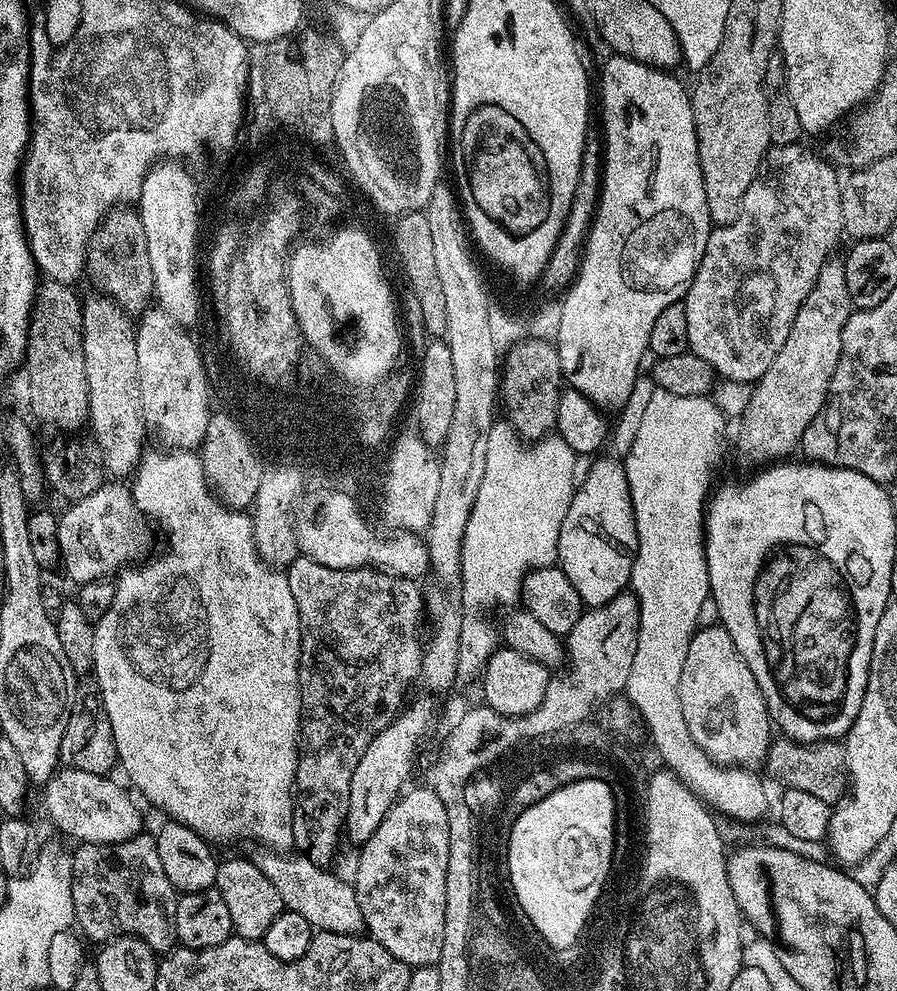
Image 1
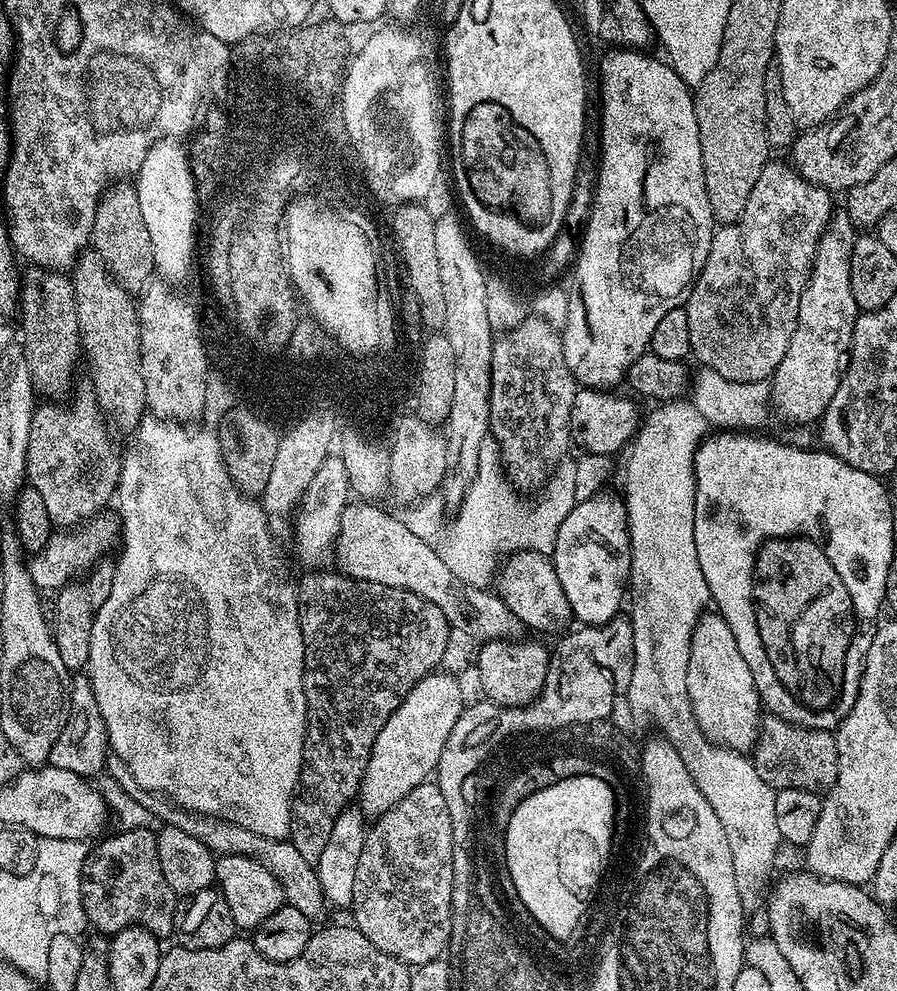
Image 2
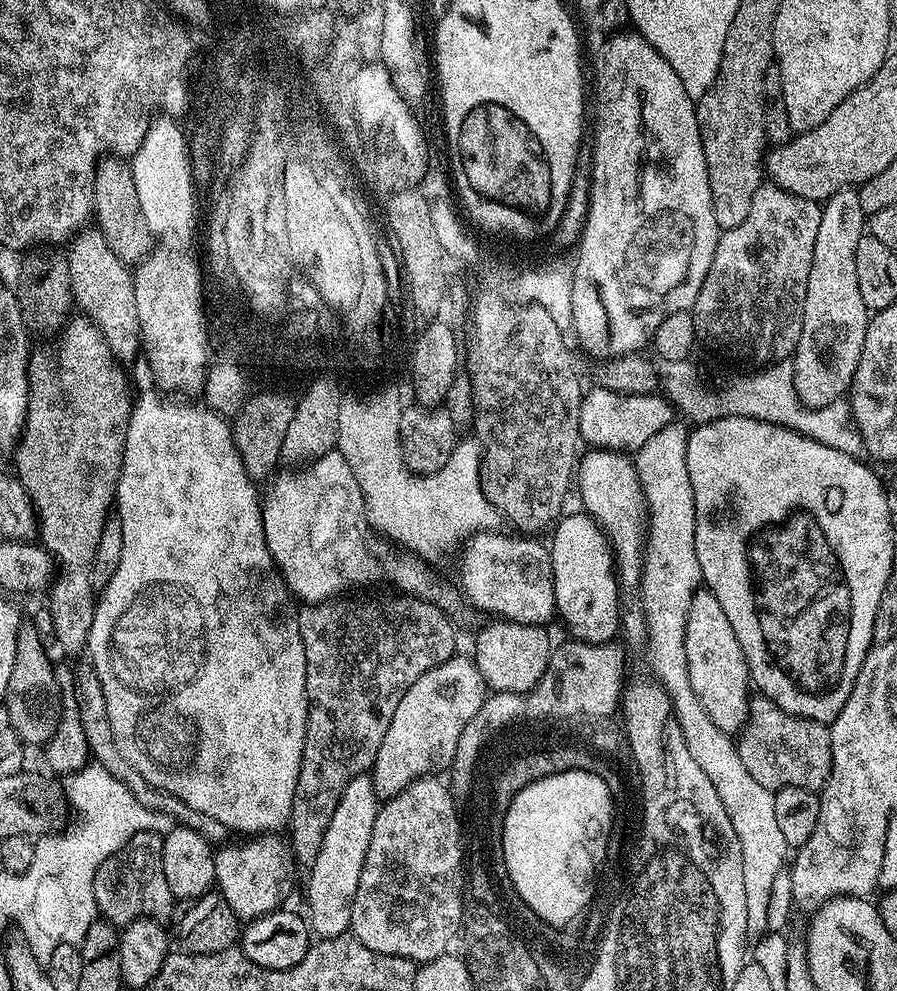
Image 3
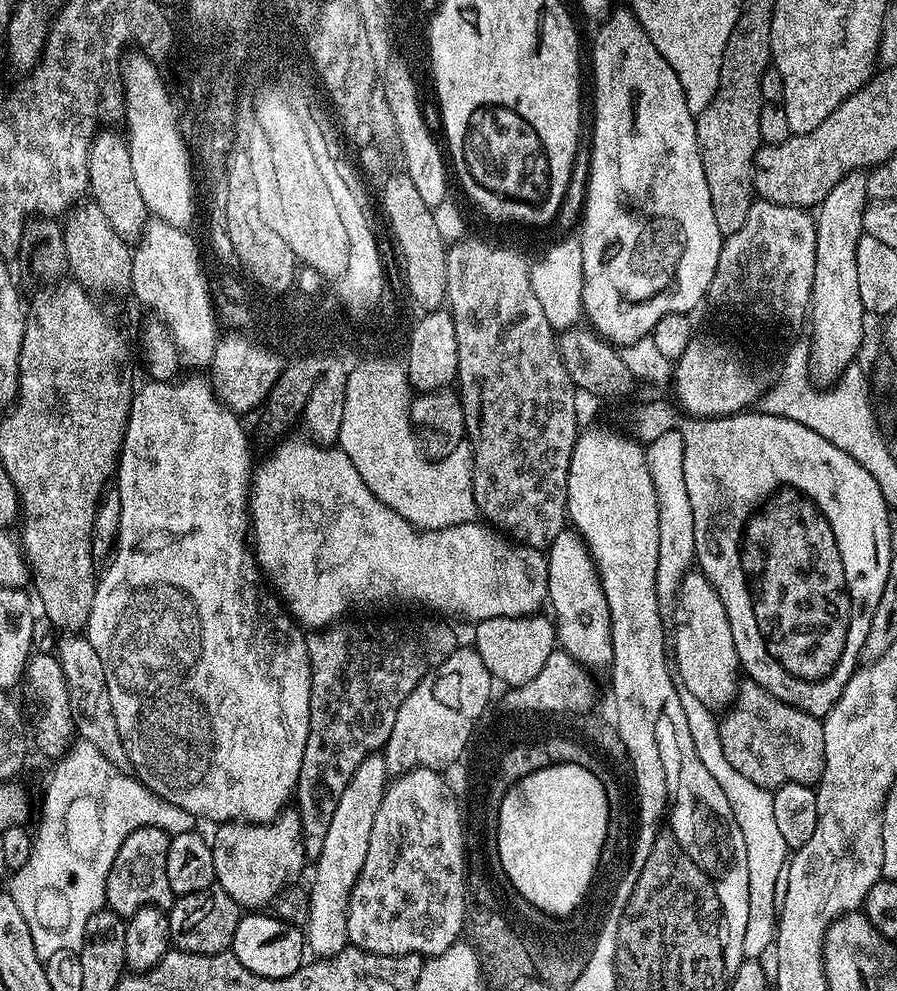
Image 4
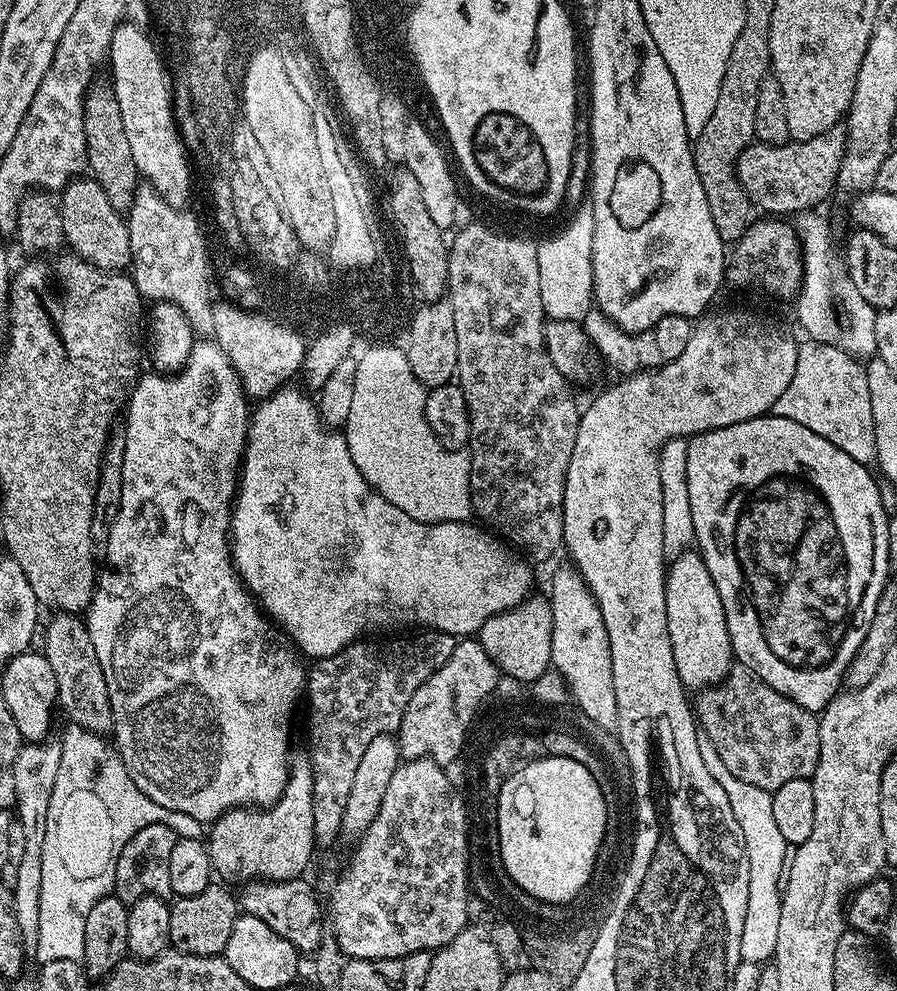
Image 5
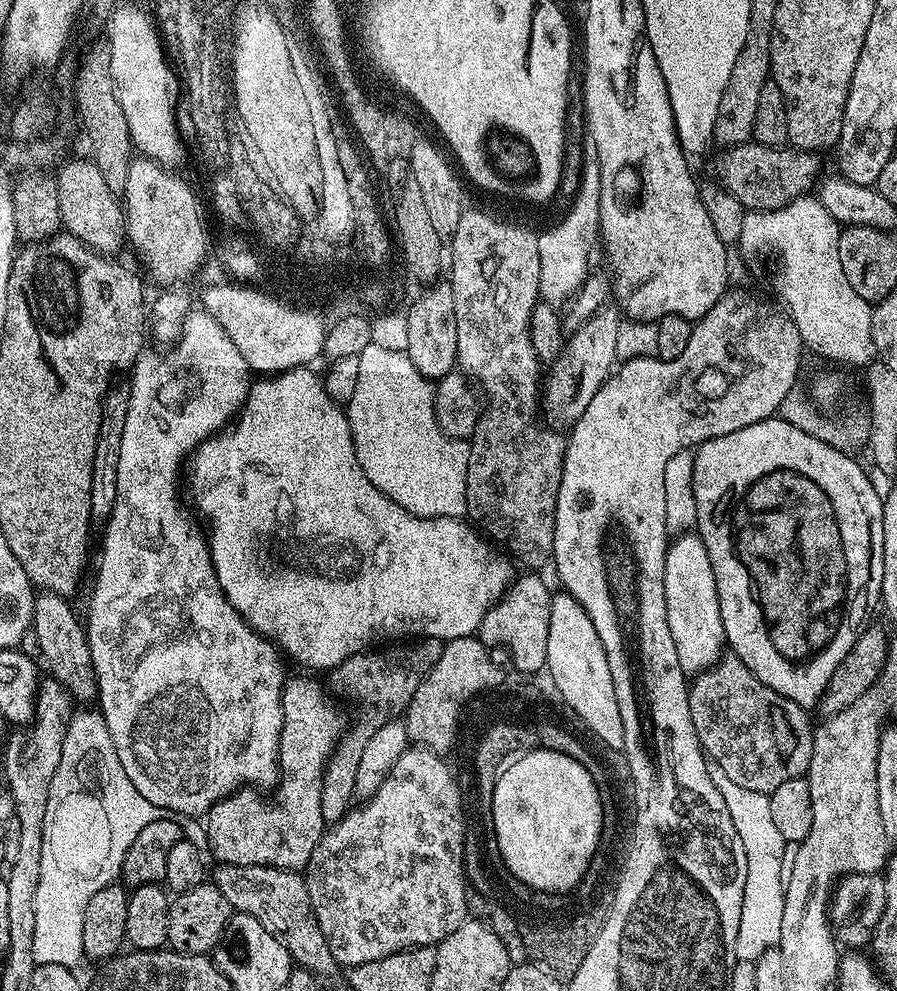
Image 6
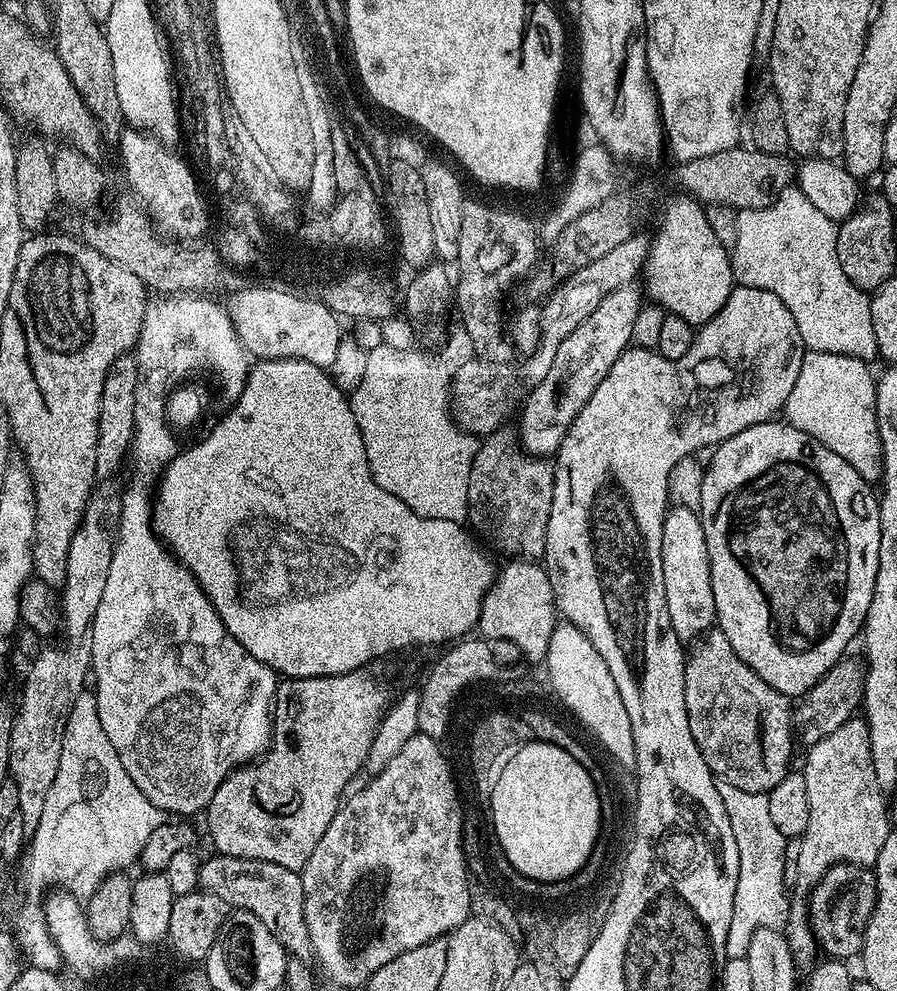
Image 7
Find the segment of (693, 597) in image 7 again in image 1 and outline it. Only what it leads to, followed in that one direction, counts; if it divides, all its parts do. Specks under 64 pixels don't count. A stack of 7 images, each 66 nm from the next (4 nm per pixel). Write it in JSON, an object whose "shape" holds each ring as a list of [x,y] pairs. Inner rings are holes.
{"shape":[[[719,623],[697,627],[692,636],[690,650],[686,654],[686,666],[682,666],[678,698],[682,698],[682,714],[686,718],[686,726],[693,735],[694,742],[698,742],[698,746],[702,746],[702,750],[706,750],[706,754],[716,764],[722,764],[725,768],[749,770],[763,765],[768,756],[768,747],[774,739],[774,725],[768,718],[768,707],[762,690],[754,674],[750,674],[750,666],[746,666],[742,654],[738,654],[734,638],[730,638],[728,631]]]}

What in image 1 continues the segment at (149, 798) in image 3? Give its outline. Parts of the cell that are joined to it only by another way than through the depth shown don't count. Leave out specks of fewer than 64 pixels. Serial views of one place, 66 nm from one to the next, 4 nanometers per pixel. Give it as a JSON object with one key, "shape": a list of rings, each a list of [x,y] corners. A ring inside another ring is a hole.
{"shape":[[[268,846],[249,848],[252,849],[246,852],[247,860],[258,866],[258,870],[262,870],[262,874],[270,878],[270,882],[274,882],[274,890],[278,890],[278,898],[282,898],[284,908],[294,914],[302,914],[302,918],[310,922],[312,929],[347,936],[358,936],[365,931],[362,910],[351,883],[339,880],[328,868],[314,866],[314,862],[310,862],[305,856],[273,850]]]}

